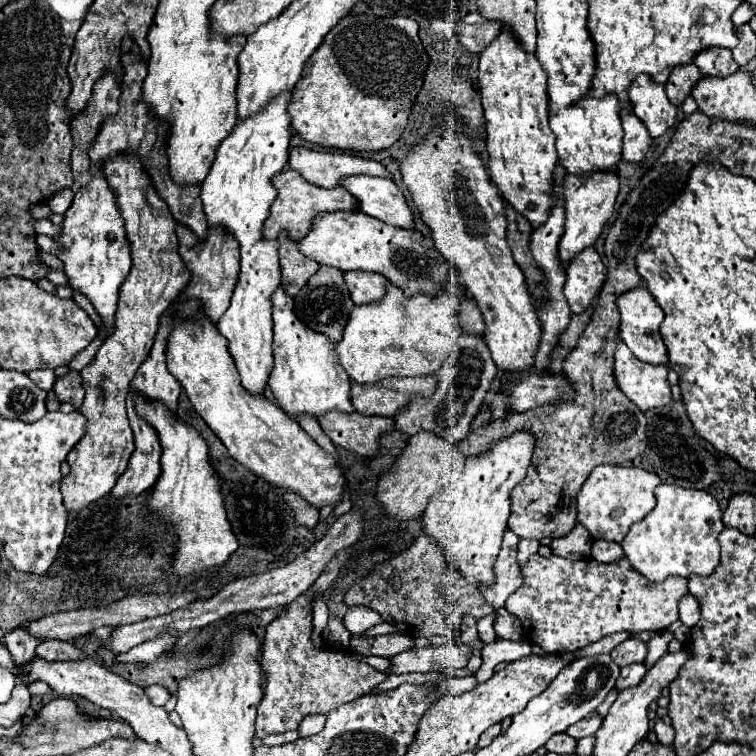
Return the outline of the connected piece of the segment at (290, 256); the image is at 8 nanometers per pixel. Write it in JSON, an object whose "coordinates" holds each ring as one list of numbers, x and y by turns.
{"coordinates":[[284,231,278,235,280,243,280,267,282,267,282,289,286,295,294,297,306,281,318,271,318,261,300,253,298,243,292,241]]}

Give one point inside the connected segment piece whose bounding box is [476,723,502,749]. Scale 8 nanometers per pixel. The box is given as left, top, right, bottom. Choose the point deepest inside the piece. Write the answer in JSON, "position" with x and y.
{"position":[487,738]}

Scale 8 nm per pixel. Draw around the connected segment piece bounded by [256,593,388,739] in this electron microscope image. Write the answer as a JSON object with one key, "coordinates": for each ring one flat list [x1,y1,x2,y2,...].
{"coordinates":[[300,593,266,627,264,643,262,643,262,675,266,679,266,691,258,705,258,717,256,717,256,737,258,739,264,739,266,735,274,735,274,733,296,731,300,721,306,715,312,715,312,713,328,715,332,709,336,709,348,701,354,701,366,693,372,693,388,677,384,671,376,671,366,661,358,659,350,649,340,649,340,647,332,647,332,645,316,647,312,643,314,625,312,625,312,607,310,605,312,605,312,601,308,599,308,595]]}

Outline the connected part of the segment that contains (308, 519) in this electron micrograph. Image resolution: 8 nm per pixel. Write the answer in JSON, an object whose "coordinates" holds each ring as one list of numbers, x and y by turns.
{"coordinates":[[286,491,284,493,286,503,290,505,290,509,294,511,294,517,300,525,304,525,306,529,314,529,318,523,318,509,314,509,312,505,308,505,304,499,300,499,296,493]]}

